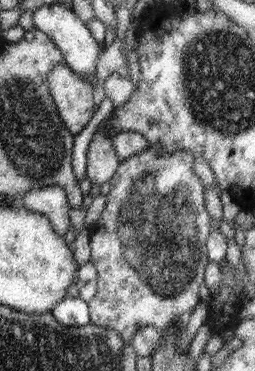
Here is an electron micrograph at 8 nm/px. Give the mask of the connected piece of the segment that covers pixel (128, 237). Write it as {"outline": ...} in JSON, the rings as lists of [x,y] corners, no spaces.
{"outline":[[[147,147],[120,161],[111,181],[104,210],[90,226],[91,259],[98,281],[95,296],[88,302],[91,323],[118,332],[131,342],[140,329],[148,326],[167,329],[179,314],[191,312],[199,304],[203,270],[207,262],[207,240],[211,217],[205,210],[203,184],[193,172],[193,153],[158,151]]]}

